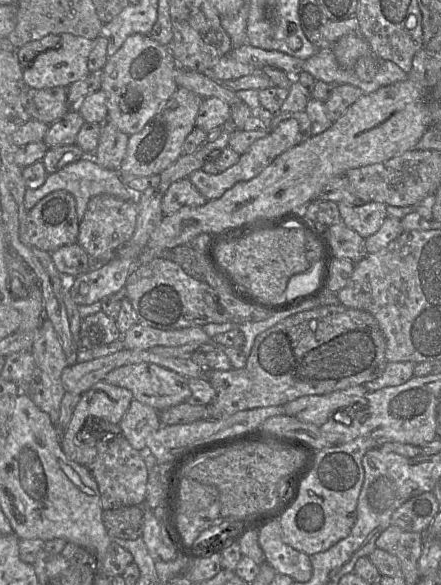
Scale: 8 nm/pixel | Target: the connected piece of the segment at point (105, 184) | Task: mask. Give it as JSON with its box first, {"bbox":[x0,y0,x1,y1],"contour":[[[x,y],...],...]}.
{"bbox":[24,155,137,222],"contour":[[[93,155],[87,156],[88,157],[83,157],[81,160],[63,167],[55,173],[48,174],[44,184],[39,188],[27,188],[24,196],[25,209],[27,211],[31,210],[46,195],[58,190],[65,190],[75,197],[76,213],[80,222],[84,217],[90,199],[94,196],[107,194],[126,201],[133,200],[137,204],[137,198],[131,194],[131,191],[123,183],[118,171],[102,167],[95,161]]]}

